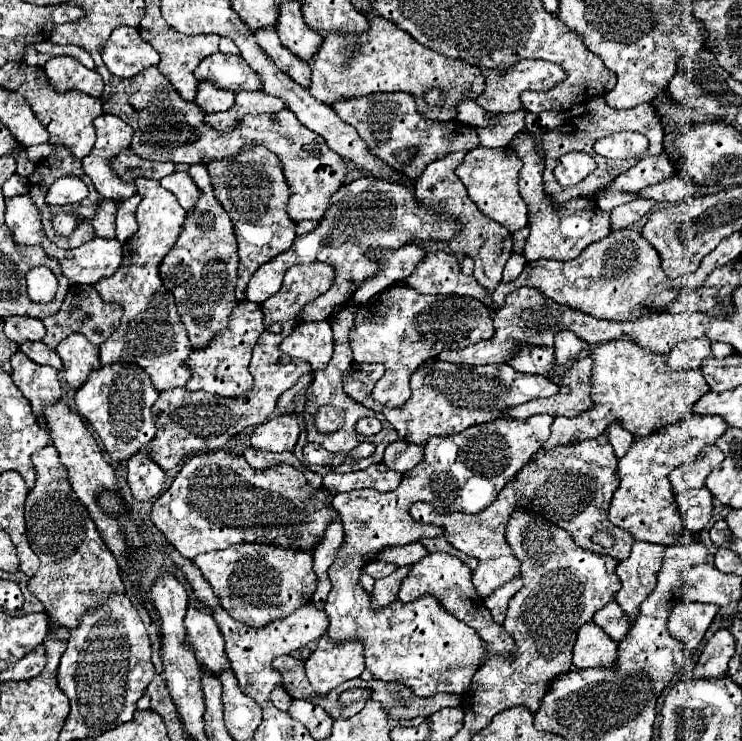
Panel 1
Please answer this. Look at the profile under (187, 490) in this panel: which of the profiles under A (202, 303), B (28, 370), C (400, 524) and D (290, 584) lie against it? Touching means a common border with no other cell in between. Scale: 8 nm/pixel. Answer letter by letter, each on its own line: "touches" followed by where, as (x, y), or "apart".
A: apart
B: apart
C: touches (334, 509)
D: touches (253, 542)

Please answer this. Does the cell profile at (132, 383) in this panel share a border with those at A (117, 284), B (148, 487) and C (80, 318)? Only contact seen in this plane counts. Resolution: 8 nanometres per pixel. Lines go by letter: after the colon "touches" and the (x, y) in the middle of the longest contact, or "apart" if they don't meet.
A: touches (137, 366)
B: touches (133, 455)
C: apart

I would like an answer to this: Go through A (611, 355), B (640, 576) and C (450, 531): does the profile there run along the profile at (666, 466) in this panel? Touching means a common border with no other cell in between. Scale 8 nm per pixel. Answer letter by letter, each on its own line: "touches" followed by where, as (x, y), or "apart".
A: touches (664, 426)
B: touches (651, 543)
C: touches (609, 505)

